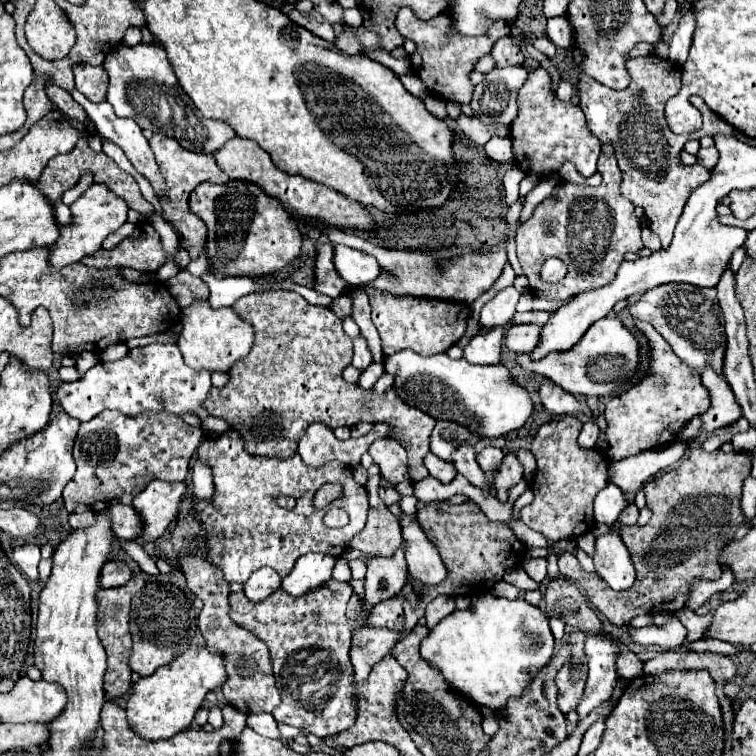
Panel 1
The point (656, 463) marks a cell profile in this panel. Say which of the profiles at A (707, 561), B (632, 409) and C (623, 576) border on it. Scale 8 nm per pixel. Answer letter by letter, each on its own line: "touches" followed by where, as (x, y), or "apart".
A: touches (667, 469)
B: touches (631, 455)
C: apart

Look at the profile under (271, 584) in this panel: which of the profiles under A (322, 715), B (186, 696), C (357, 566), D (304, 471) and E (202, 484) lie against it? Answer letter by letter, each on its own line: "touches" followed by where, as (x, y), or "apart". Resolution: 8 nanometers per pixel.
A: touches (259, 600)
B: apart
C: apart
D: touches (268, 567)
E: apart

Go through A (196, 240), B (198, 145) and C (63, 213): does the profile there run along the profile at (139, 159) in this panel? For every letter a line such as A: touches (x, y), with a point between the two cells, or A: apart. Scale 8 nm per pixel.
A: touches (159, 169)
B: touches (123, 117)
C: apart

